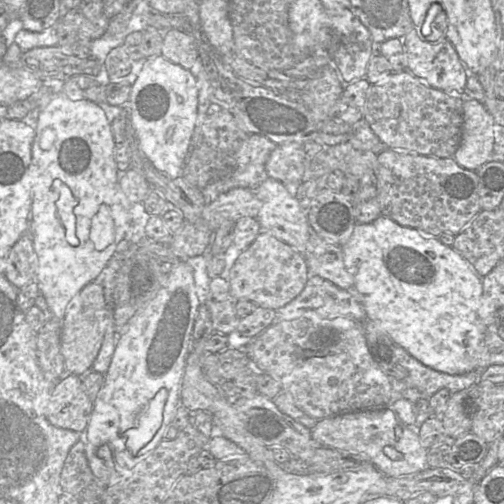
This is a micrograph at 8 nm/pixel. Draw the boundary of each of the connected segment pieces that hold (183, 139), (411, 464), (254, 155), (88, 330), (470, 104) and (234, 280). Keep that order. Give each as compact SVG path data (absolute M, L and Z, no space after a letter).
M162 54L145 58L143 67L131 86L126 105L144 155L158 171L170 179L180 177L189 155L197 117L196 77L190 70L169 61Z
M388 408L346 412L318 420L311 429L312 438L322 447L347 451L364 456L386 477L402 477L429 468L428 450L421 444L419 434L405 425L395 412Z
M247 135L236 153L236 165L232 172L220 178L219 181L209 183L202 189L206 200L217 197L232 188L254 190L259 183L267 178L265 163L276 146L264 136Z
M87 284L68 304L62 319L61 354L67 373L84 376L91 367L103 343L108 326L108 304L102 284Z
M464 98L460 144L453 158L465 169L475 171L490 161L496 137L496 124L483 102Z
M265 231L243 251L234 255L229 269L229 290L235 300L247 300L257 307L277 310L300 294L309 272L303 255Z

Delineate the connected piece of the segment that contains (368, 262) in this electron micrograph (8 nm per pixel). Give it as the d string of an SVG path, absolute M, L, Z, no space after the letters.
M380 215L368 224L356 223L348 241L341 246L346 270L353 278L352 289L354 296L362 305L367 320L373 322L396 345L402 347L411 356L422 364L442 373L457 375L474 370L486 369L486 347L484 346L483 320L480 318L482 299L482 277L474 270L471 264L460 255L452 246L441 243L438 237L427 234L421 230L399 225L387 216Z

